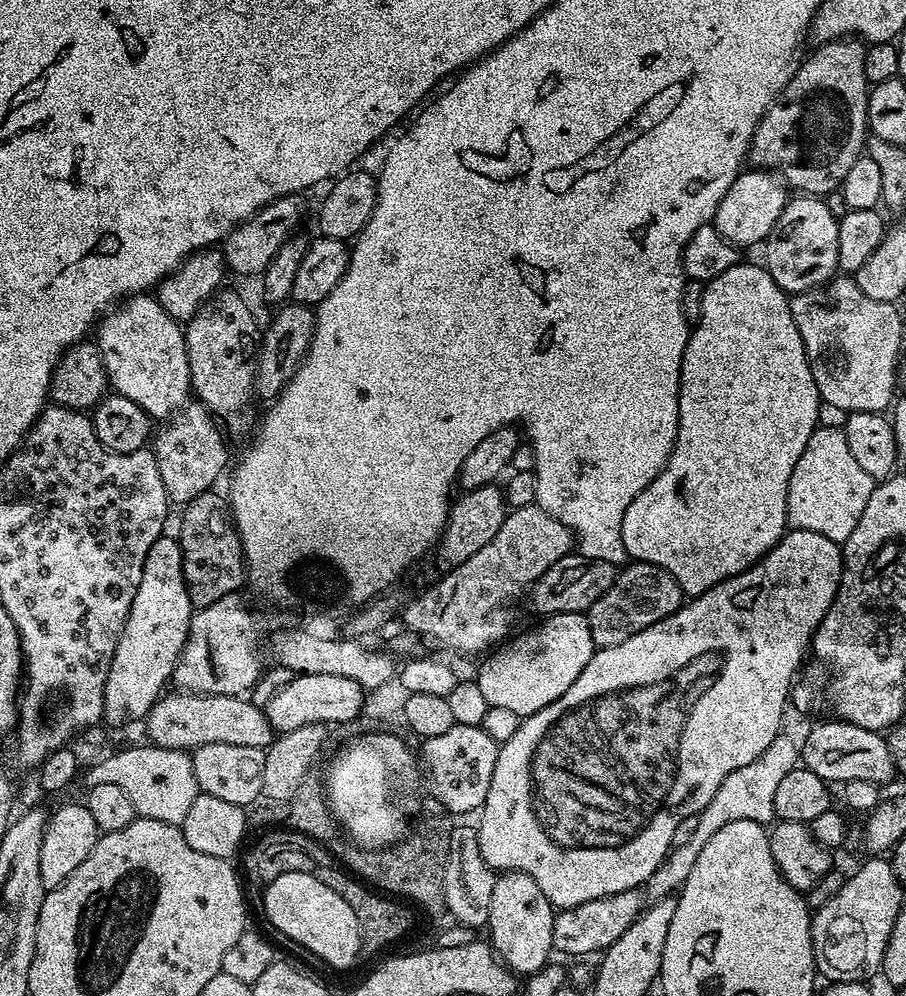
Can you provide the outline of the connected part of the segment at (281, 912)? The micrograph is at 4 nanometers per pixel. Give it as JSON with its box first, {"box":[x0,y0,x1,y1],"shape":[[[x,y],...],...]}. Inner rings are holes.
{"box":[263,872,361,968],"shape":[[[299,872],[298,874],[282,874],[282,878],[274,878],[263,889],[264,912],[268,920],[284,936],[289,936],[296,944],[309,948],[320,960],[325,960],[332,968],[348,968],[356,960],[356,955],[361,955],[360,927],[358,918],[354,918],[354,910],[330,886],[324,883],[311,872]]]}

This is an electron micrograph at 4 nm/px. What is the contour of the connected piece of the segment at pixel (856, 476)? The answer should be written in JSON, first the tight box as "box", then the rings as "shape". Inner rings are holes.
{"box":[786,426,876,544],"shape":[[[818,426],[812,432],[810,441],[806,444],[806,448],[802,452],[801,458],[798,458],[798,463],[794,466],[794,471],[790,476],[790,485],[787,486],[786,526],[791,531],[822,534],[831,541],[843,544],[854,532],[854,527],[858,526],[858,519],[862,516],[875,485],[876,481],[870,478],[870,474],[855,461],[844,429]]]}

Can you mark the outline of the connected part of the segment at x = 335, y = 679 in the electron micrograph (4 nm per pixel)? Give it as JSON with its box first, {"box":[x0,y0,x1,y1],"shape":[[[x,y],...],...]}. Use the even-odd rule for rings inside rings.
{"box":[266,674,366,733],"shape":[[[342,674],[293,675],[290,686],[278,690],[266,709],[269,726],[277,733],[298,730],[298,726],[314,723],[349,722],[364,709],[366,689]]]}

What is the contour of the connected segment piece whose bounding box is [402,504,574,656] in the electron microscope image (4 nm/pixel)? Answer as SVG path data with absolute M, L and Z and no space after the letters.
M536 504L513 508L502 522L502 530L474 558L466 558L457 568L445 571L433 588L426 589L403 609L402 621L409 628L405 629L464 656L487 653L513 631L508 604L514 603L523 592L525 595L539 576L573 548L573 534L558 518L546 514Z

